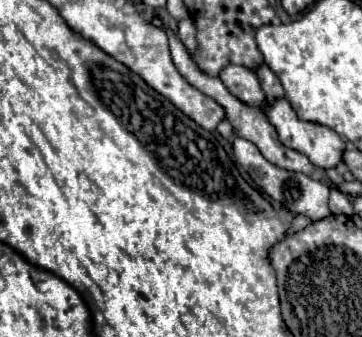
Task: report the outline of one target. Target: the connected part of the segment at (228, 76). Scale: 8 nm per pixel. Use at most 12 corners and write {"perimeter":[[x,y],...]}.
{"perimeter":[[226,66],[220,80],[240,102],[260,110],[266,96],[248,68]]}

